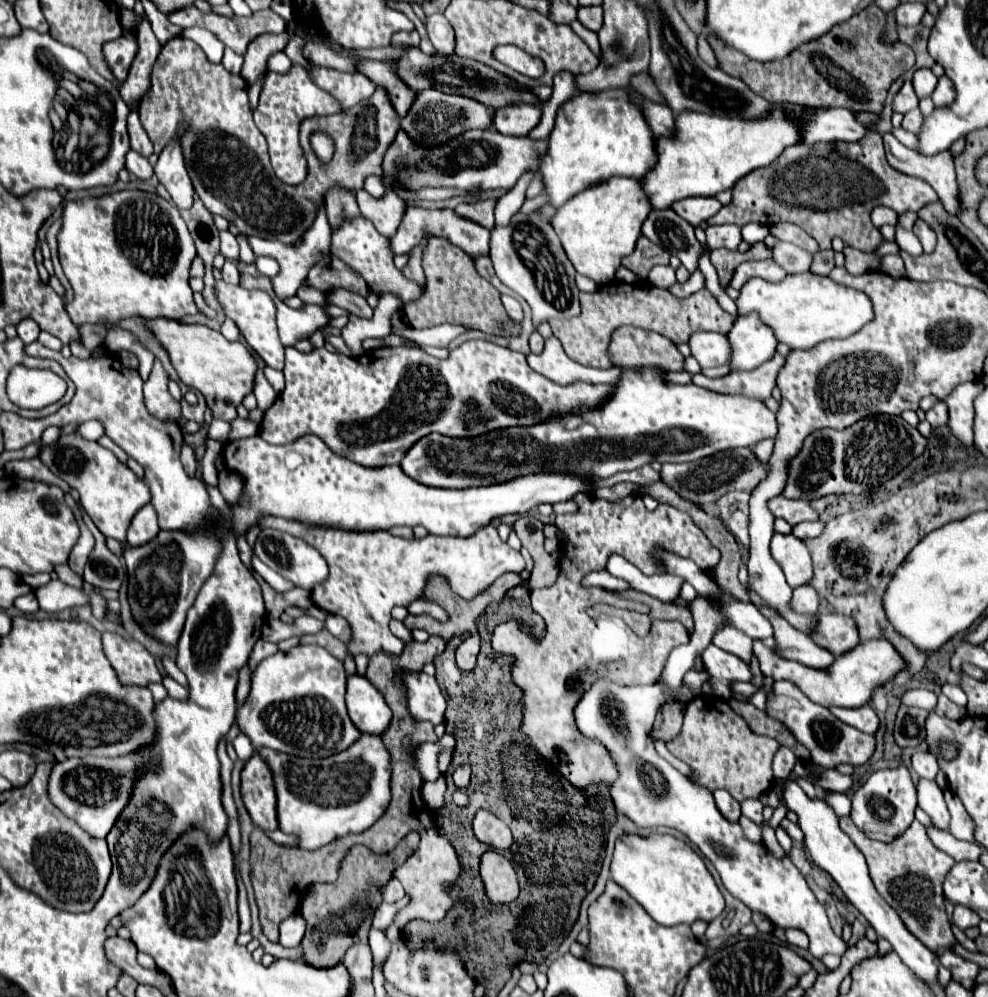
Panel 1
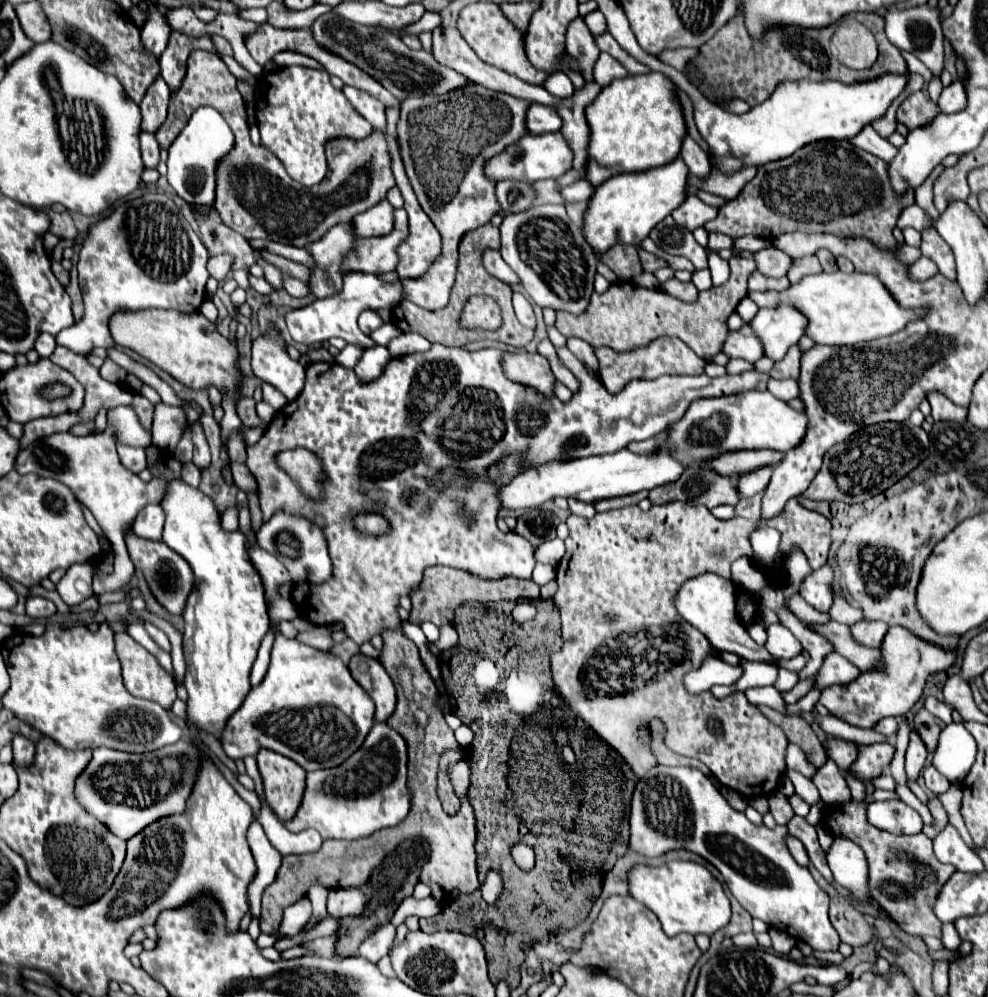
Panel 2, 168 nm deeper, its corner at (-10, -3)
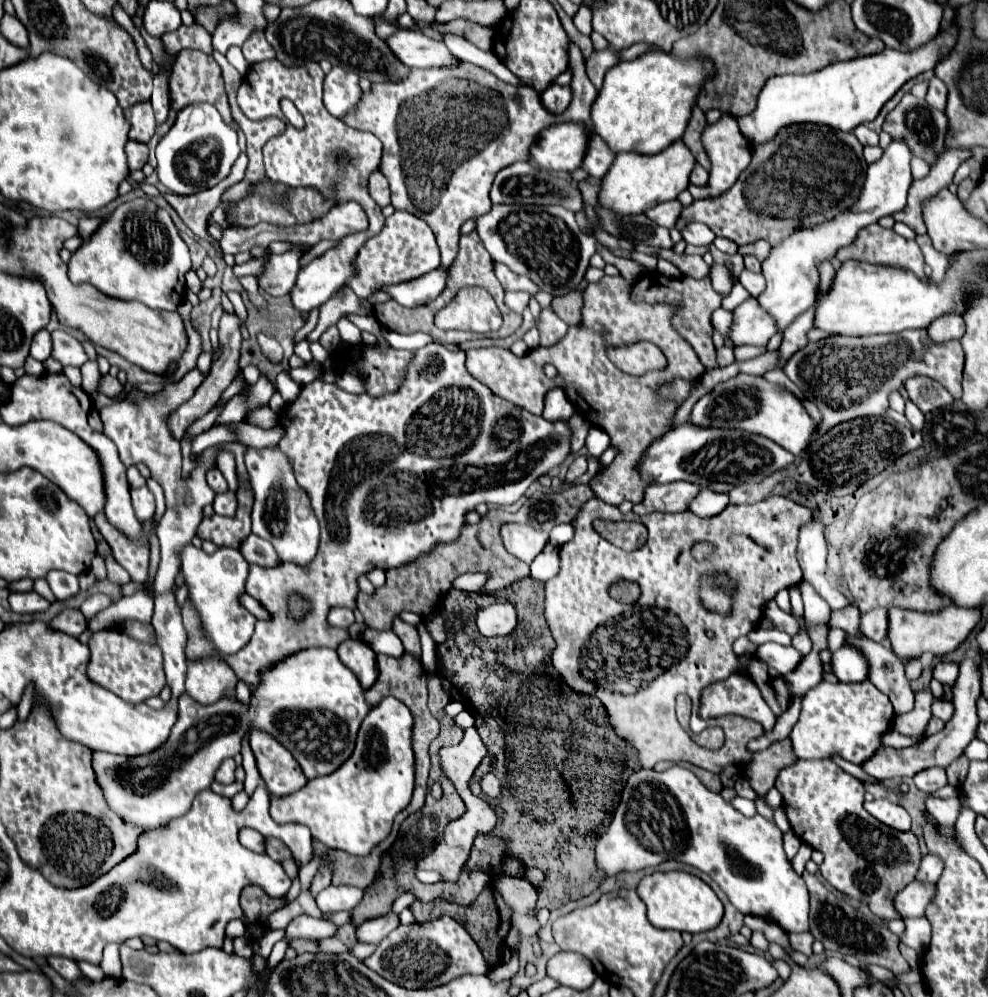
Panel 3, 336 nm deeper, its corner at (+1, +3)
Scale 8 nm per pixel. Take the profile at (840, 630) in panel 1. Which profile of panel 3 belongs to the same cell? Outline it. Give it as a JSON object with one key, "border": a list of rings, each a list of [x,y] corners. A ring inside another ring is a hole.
{"border":[[[875,608],[875,610],[861,614],[859,632],[867,636],[869,640],[875,640],[881,644],[887,638],[885,634],[887,632],[887,608]]]}

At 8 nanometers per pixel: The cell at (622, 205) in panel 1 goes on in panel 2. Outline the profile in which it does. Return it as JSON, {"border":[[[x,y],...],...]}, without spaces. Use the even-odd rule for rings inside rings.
{"border":[[[680,156],[666,166],[658,166],[658,170],[642,170],[642,174],[616,174],[614,178],[608,178],[602,186],[598,186],[584,214],[584,236],[588,244],[600,256],[618,242],[636,246],[658,222],[662,222],[686,200],[686,182],[688,168]]]}

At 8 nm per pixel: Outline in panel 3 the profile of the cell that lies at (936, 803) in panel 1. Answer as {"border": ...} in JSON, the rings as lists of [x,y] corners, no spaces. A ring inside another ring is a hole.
{"border":[[[927,854],[921,862],[921,868],[919,868],[919,874],[917,874],[917,880],[923,880],[923,882],[937,882],[941,872],[943,872],[943,860],[937,856],[937,854]]]}

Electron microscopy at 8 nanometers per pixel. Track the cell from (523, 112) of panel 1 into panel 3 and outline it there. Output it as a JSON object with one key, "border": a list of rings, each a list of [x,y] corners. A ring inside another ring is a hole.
{"border":[[[551,84],[547,90],[541,92],[541,104],[553,116],[563,114],[565,108],[569,106],[569,102],[571,102],[571,88],[569,86]]]}

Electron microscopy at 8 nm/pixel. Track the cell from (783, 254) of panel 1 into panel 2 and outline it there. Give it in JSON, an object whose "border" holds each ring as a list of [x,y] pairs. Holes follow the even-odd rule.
{"border":[[[770,246],[770,248],[764,248],[764,250],[756,252],[754,262],[756,262],[758,272],[762,272],[766,276],[772,276],[772,278],[780,278],[780,276],[786,276],[792,258],[788,254],[784,254],[782,250]]]}

